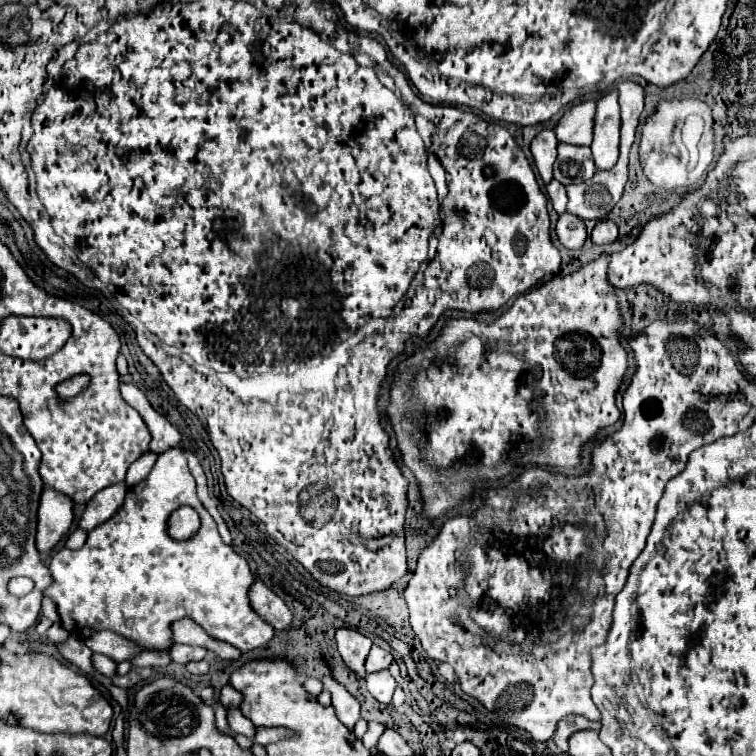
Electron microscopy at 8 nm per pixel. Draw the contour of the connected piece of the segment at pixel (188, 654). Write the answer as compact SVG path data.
M174 645L170 649L170 655L172 655L172 661L186 665L190 661L202 661L206 655L206 649L192 647L192 645Z

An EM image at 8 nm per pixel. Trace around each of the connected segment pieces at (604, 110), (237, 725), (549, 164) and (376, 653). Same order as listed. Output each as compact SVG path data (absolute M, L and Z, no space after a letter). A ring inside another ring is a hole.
M610 91L596 101L594 117L594 141L590 145L596 169L606 171L618 161L618 141L620 141L620 105L618 91Z
M234 707L234 709L228 709L228 725L230 725L230 731L242 733L242 735L246 735L248 739L254 739L256 729L254 729L252 721L246 719L246 717L240 713L240 709L236 709L236 707Z
M544 129L540 131L532 145L530 145L530 151L532 151L532 157L534 157L534 163L540 171L540 177L544 183L550 183L552 181L552 167L554 167L554 161L556 161L556 145L558 145L558 139L554 135L552 129Z
M374 645L372 651L370 651L370 655L368 655L368 659L366 659L366 671L368 671L368 673L384 671L384 669L388 669L392 663L394 663L392 653L388 653L388 651L384 651L382 647Z

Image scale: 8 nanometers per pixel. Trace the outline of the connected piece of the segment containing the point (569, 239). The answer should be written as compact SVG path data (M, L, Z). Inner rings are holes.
M564 213L564 215L558 217L556 235L558 235L558 239L560 239L560 243L564 247L580 249L584 245L584 241L586 241L586 225L576 215Z

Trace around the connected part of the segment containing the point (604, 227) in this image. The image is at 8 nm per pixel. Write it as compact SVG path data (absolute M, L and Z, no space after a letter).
M600 221L596 223L596 227L592 229L592 243L596 245L606 245L606 243L614 243L618 237L618 227L612 221Z

